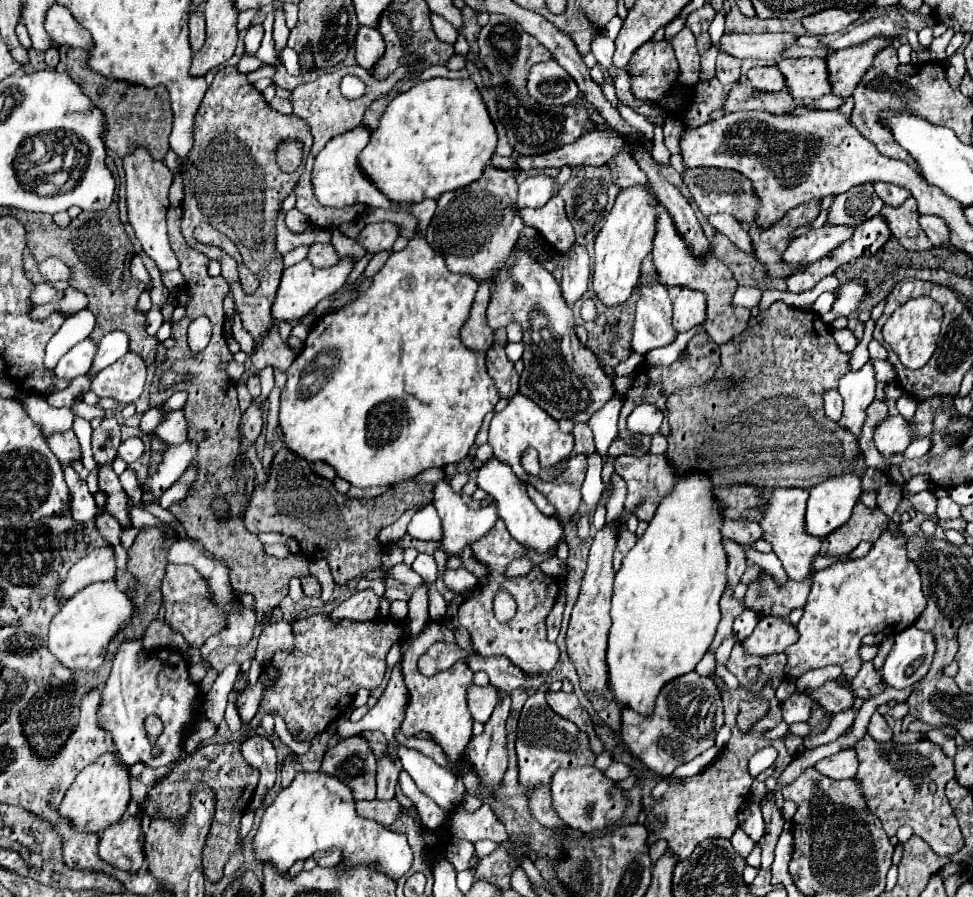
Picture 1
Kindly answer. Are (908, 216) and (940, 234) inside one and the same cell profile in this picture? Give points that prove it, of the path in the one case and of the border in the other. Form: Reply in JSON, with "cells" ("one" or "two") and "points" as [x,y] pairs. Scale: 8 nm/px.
{"cells":"two","points":[[919,213],[918,222],[920,223],[920,228],[924,230],[926,236],[928,236],[933,246]]}

